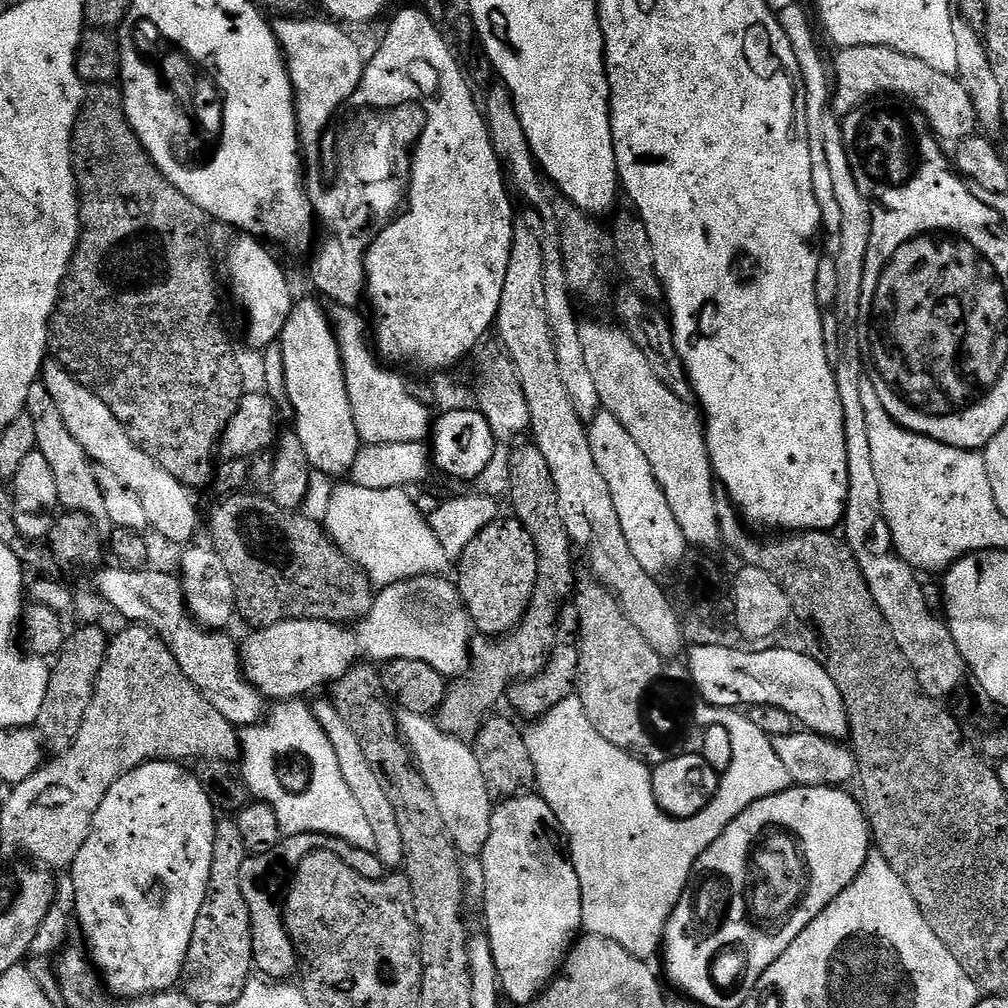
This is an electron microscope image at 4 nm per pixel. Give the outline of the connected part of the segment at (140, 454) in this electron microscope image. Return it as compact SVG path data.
M55 362L45 363L42 369L42 382L46 386L50 398L54 398L54 406L62 414L62 422L70 429L70 435L78 441L78 446L86 450L93 465L110 470L114 478L123 482L131 492L142 501L146 510L149 529L157 532L164 540L172 544L188 546L193 543L196 536L196 527L200 524L200 518L196 514L196 504L192 501L193 493L185 484L178 482L170 470L162 470L146 450L134 446L130 442L130 434L110 414L110 406L98 398L82 382L74 379L64 367Z

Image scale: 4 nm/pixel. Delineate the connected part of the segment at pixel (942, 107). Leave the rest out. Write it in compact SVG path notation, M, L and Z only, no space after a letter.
M886 46L841 48L835 54L835 103L837 100L840 104L848 104L847 106L860 106L881 94L887 94L892 98L903 98L911 107L919 110L941 141L959 142L977 131L974 102L970 102L966 86L962 86L962 82L956 76L941 74L939 70L926 66L926 62L918 62L918 58L910 58Z

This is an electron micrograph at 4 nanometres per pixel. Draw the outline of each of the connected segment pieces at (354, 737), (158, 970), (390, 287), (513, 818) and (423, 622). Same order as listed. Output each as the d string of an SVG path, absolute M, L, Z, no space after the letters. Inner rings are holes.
M324 698L317 704L313 703L311 709L318 726L322 726L322 730L326 732L326 738L330 738L330 746L334 746L338 767L342 770L342 778L346 778L346 786L350 786L350 794L354 794L358 806L362 806L362 814L366 814L366 822L370 822L370 831L374 834L376 857L383 862L385 869L399 869L404 862L402 830L398 826L398 817L394 815L394 806L390 798L386 798L386 790L382 790L382 782L378 782L378 774L374 774L374 769L366 758L362 750L362 742L358 742L358 734L350 730L346 718L338 714L331 699Z
M151 760L149 764L138 766L134 770L130 770L126 774L122 774L122 778L118 778L118 782L114 782L114 786L110 786L110 790L106 794L106 798L102 798L102 806L98 806L98 814L94 814L94 822L90 826L90 838L86 838L86 846L82 846L82 850L78 850L78 858L74 858L70 875L72 875L72 892L76 895L76 916L74 912L74 920L80 923L80 932L84 935L83 943L86 945L86 951L93 964L96 965L97 972L104 982L104 987L112 993L116 998L135 998L138 996L155 996L158 992L166 992L175 989L181 983L184 975L184 963L186 962L186 950L190 950L190 934L194 934L194 922L198 922L198 910L202 910L202 902L206 898L206 890L210 882L210 862L214 858L214 834L216 833L216 821L218 819L217 809L214 807L208 792L200 784L200 778L195 771L188 772L183 763L173 762L171 760Z
M413 6L404 8L388 24L384 32L384 41L376 48L376 53L364 65L362 82L358 86L356 95L351 96L342 112L339 121L340 133L336 136L336 145L332 148L332 172L336 175L337 188L333 190L332 196L340 200L340 218L343 226L352 230L355 235L363 239L372 239L368 251L364 257L366 266L366 278L368 287L366 289L367 303L372 303L372 308L380 317L376 320L376 336L374 332L374 347L385 361L393 365L400 364L405 360L416 368L429 368L436 372L439 368L452 368L463 356L471 357L474 349L481 343L480 339L489 331L493 331L500 305L499 291L491 288L484 280L472 280L467 268L496 268L502 270L510 266L510 250L512 249L512 200L508 197L509 185L506 183L506 173L496 156L494 146L490 142L488 124L484 120L484 114L478 100L472 97L473 85L466 75L465 69L456 61L450 45L444 41L444 36L439 32L437 21L430 19L424 13L423 8ZM398 186L412 190L412 208L410 218L402 222L396 222L396 206L398 206Z
M521 794L501 799L492 809L490 818L490 836L488 837L484 851L478 857L478 863L484 867L484 920L488 923L486 935L490 942L490 950L494 954L494 966L500 976L500 986L505 997L508 996L516 1004L531 1005L536 997L556 979L556 973L564 966L564 959L568 957L568 951L576 943L581 935L584 923L582 922L582 886L578 882L576 867L572 865L572 857L566 851L566 837L564 829L560 827L554 810L545 802L539 794Z
M425 574L423 576L415 576L409 580L402 582L394 582L390 586L379 589L376 592L376 601L372 604L370 614L366 614L364 620L358 620L351 626L343 624L332 624L328 620L283 620L277 624L271 624L269 628L256 628L245 638L244 644L240 648L240 663L244 670L244 676L251 684L259 690L269 701L283 702L285 700L294 700L297 698L307 697L307 692L312 692L315 688L331 685L335 680L349 672L354 665L361 662L387 662L389 660L401 660L402 658L414 658L414 662L426 662L426 666L434 666L434 670L438 670L438 674L442 674L446 678L455 678L465 671L468 667L468 643L472 641L474 629L472 622L468 618L468 611L464 608L464 600L460 597L459 590L456 589L455 583L451 579L445 578L440 574Z

